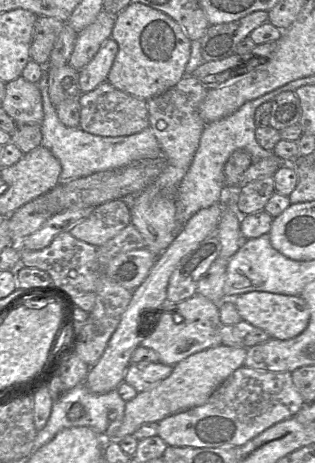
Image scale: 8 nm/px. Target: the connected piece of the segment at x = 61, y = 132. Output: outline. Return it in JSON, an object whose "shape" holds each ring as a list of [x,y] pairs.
{"shape":[[[44,66],[44,73],[37,85],[41,92],[44,112],[44,118],[40,125],[43,138],[42,145],[49,149],[61,164],[60,182],[107,170],[120,169],[142,160],[156,159],[162,155],[160,145],[150,127],[130,136],[103,137],[87,133],[80,127],[65,126],[59,120],[57,111],[49,97],[46,66]]]}

